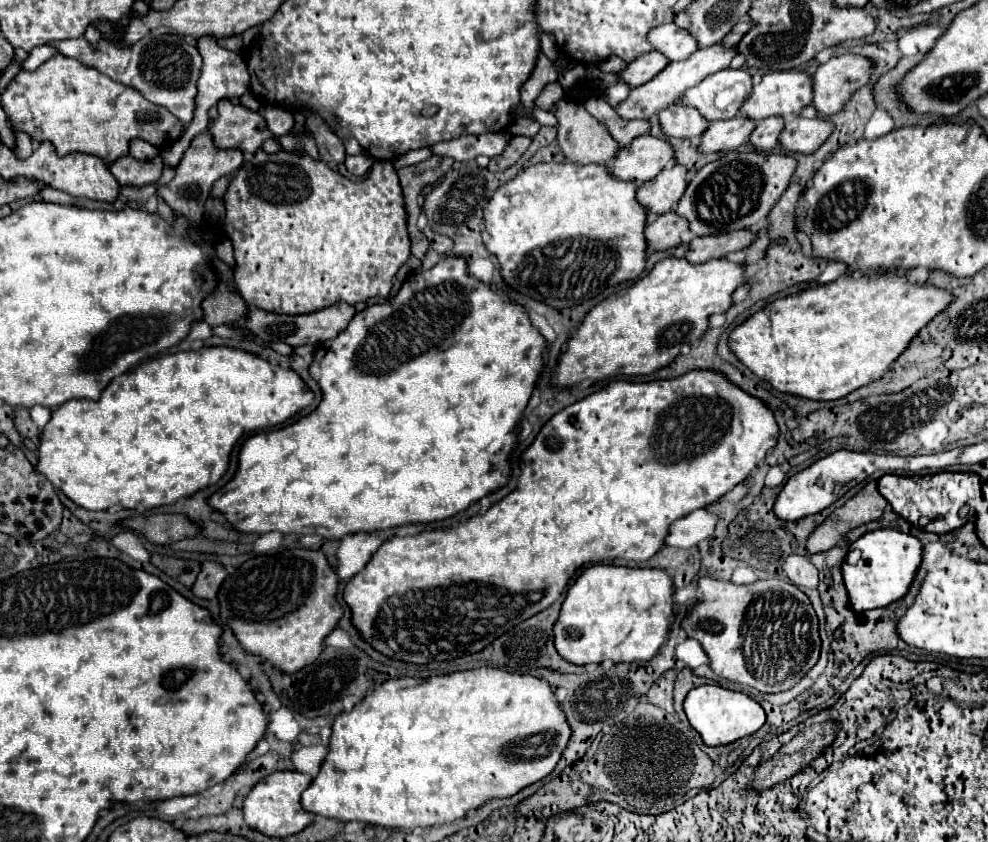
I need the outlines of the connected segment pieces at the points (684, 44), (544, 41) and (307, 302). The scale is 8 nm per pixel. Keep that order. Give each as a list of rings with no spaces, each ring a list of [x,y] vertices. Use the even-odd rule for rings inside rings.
[[[662,24],[650,30],[648,40],[658,52],[662,52],[672,62],[686,60],[698,50],[698,44],[694,44],[694,36],[690,36],[684,28],[678,28],[676,24]]]
[[[542,34],[540,36],[540,46],[542,46],[542,52],[550,58],[550,60],[556,60],[556,44],[554,44],[554,38],[550,34]]]
[[[258,150],[256,156],[246,162],[230,182],[228,192],[224,194],[226,202],[226,220],[224,220],[224,230],[230,236],[234,244],[234,258],[236,258],[236,288],[240,296],[246,300],[248,306],[266,310],[266,312],[276,312],[276,314],[306,314],[306,312],[316,312],[324,310],[336,302],[346,302],[346,304],[356,304],[356,302],[366,302],[368,298],[386,298],[390,288],[392,288],[392,278],[396,270],[410,258],[410,236],[408,236],[408,226],[406,226],[406,206],[402,204],[402,188],[398,184],[396,170],[392,162],[386,160],[376,160],[374,166],[368,172],[366,180],[350,180],[336,170],[330,170],[324,162],[310,158],[308,154],[292,154],[292,152],[276,152],[276,154],[266,154],[264,150]]]

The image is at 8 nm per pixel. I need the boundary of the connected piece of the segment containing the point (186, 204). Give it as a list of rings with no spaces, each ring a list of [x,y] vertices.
[[[202,132],[198,134],[192,142],[190,142],[190,148],[184,152],[184,158],[182,162],[178,164],[176,168],[176,176],[174,180],[164,188],[160,186],[158,188],[158,194],[166,200],[166,204],[174,210],[174,212],[180,212],[184,214],[186,218],[202,218],[204,214],[204,202],[206,202],[206,196],[210,194],[210,188],[212,184],[226,176],[226,174],[232,174],[236,172],[240,166],[242,166],[242,152],[240,150],[220,150],[216,148],[216,144],[212,142],[212,136],[208,132]]]

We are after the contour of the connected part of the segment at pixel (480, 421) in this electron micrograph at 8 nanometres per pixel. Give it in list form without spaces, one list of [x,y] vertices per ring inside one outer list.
[[[448,256],[440,260],[434,268],[418,272],[414,280],[412,276],[408,276],[398,292],[398,298],[394,296],[394,300],[388,300],[384,304],[368,306],[364,312],[358,312],[354,320],[348,324],[348,328],[340,332],[334,340],[328,340],[318,346],[314,362],[310,364],[310,376],[322,388],[320,406],[312,414],[300,418],[290,426],[260,432],[248,438],[240,450],[236,476],[216,494],[212,494],[208,502],[214,510],[222,512],[228,518],[228,524],[232,524],[236,530],[252,534],[266,534],[278,530],[282,534],[320,534],[324,538],[342,538],[344,534],[376,532],[402,524],[450,518],[466,510],[472,502],[478,502],[480,498],[508,484],[512,476],[510,454],[518,440],[520,420],[524,418],[526,404],[544,368],[544,350],[546,340],[534,328],[524,306],[506,302],[498,292],[490,288],[490,284],[470,276],[464,256]]]

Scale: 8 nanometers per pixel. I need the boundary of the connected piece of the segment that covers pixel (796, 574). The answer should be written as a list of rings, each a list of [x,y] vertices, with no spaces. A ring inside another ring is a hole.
[[[788,556],[784,562],[784,574],[798,588],[816,588],[818,586],[818,570],[804,556]]]

